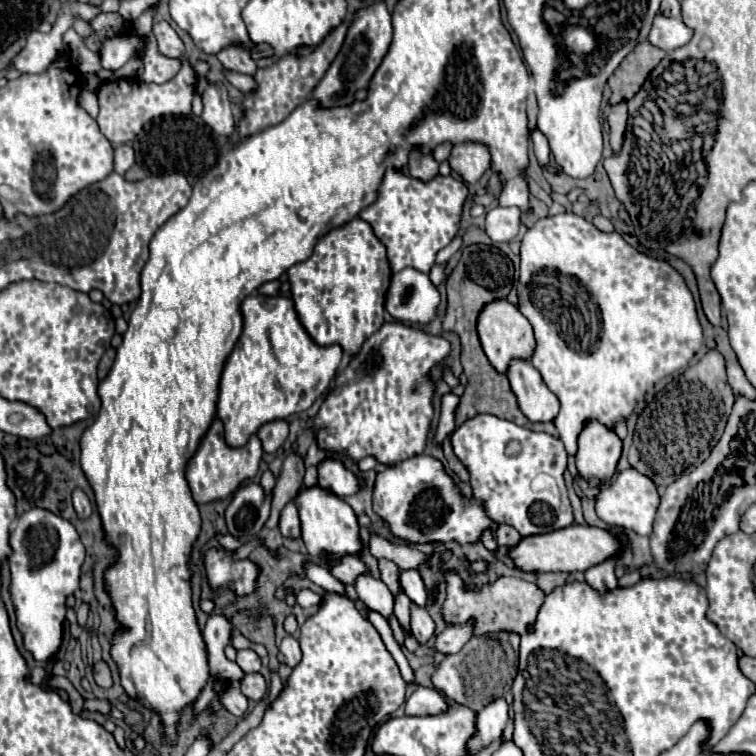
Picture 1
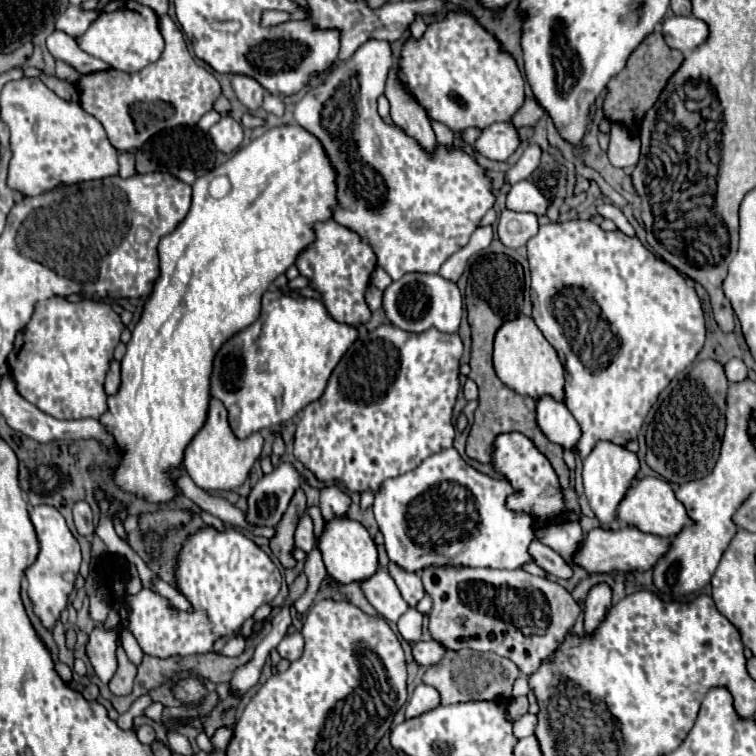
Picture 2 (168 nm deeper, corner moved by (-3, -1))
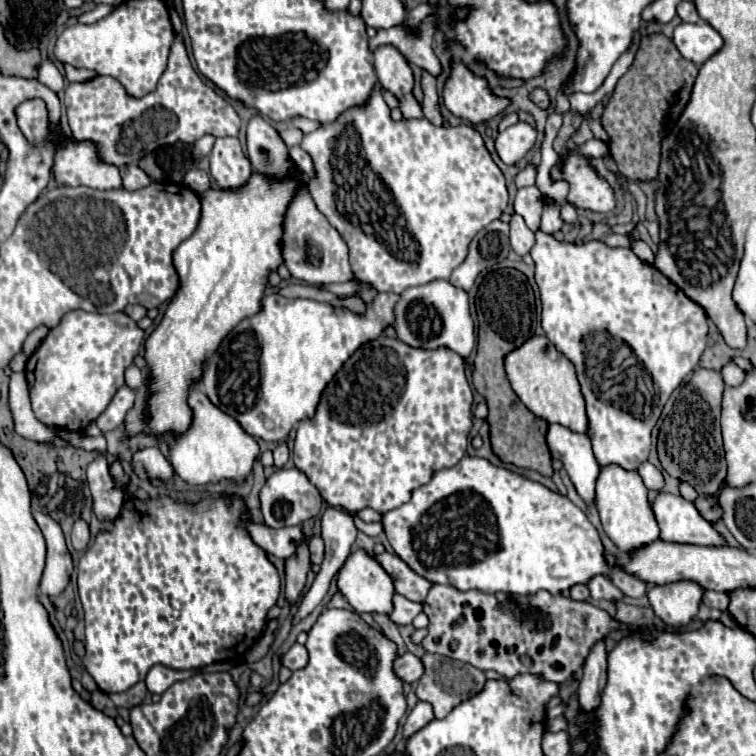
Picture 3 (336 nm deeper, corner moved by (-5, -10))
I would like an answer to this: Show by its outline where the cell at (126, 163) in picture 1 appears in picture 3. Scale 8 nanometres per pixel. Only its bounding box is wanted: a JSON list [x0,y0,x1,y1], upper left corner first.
[120,164,152,190]

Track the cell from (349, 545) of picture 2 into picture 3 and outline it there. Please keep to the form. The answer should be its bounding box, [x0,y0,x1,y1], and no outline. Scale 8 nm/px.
[338,552,394,614]

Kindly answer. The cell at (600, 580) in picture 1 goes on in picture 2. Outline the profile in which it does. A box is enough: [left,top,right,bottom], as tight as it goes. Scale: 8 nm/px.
[584,583,612,633]

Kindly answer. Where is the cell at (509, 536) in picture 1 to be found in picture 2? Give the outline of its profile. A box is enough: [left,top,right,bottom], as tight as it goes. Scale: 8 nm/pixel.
[528,541,572,577]

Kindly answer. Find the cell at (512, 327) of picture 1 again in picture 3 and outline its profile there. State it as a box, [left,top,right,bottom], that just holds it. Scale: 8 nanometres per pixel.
[504,336,588,432]

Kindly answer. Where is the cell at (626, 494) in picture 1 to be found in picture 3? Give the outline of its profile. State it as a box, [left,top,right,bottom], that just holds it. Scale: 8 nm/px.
[652,492,726,546]

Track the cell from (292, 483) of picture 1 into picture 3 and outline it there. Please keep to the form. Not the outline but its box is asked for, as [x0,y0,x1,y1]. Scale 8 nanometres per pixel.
[286,542,310,604]

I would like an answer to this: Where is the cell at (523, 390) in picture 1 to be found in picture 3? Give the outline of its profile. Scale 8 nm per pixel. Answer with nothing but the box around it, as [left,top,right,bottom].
[548,424,600,504]

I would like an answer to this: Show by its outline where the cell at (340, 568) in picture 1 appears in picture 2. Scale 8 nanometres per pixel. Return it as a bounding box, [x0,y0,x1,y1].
[360,569,410,623]

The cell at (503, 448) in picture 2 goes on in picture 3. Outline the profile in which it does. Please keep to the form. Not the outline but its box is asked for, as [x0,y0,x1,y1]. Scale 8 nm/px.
[588,576,624,602]

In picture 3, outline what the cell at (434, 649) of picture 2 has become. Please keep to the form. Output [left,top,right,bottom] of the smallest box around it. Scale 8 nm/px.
[394,652,424,684]

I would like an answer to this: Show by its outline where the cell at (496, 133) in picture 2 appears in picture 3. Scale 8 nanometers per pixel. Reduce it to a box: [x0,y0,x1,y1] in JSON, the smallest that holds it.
[496,120,536,164]

